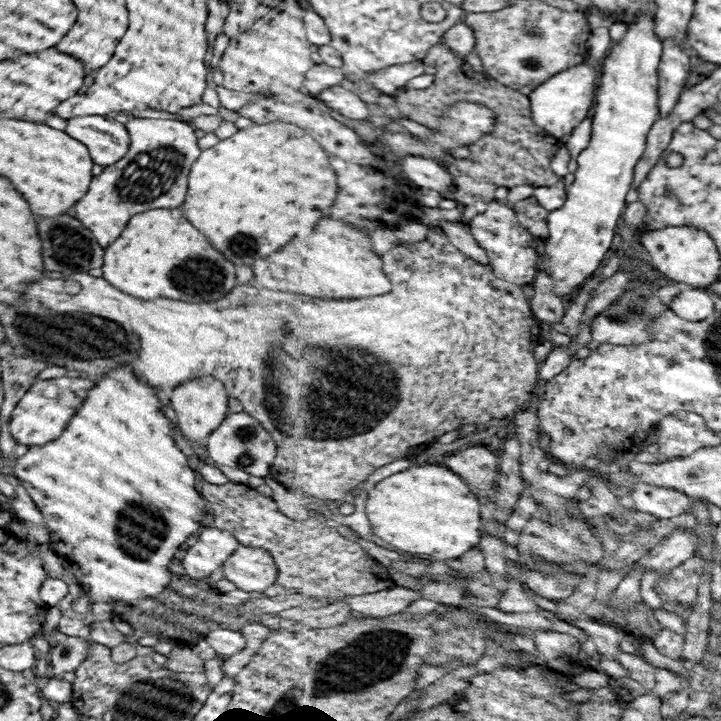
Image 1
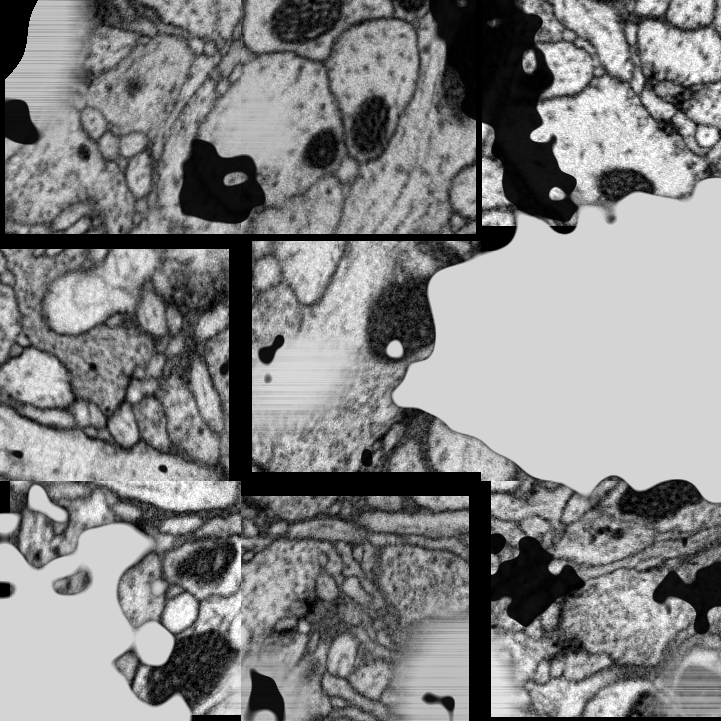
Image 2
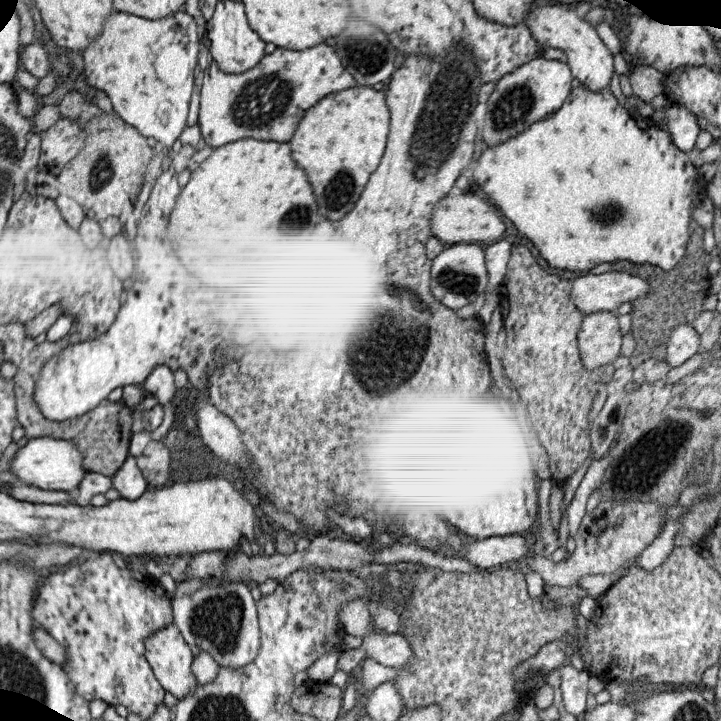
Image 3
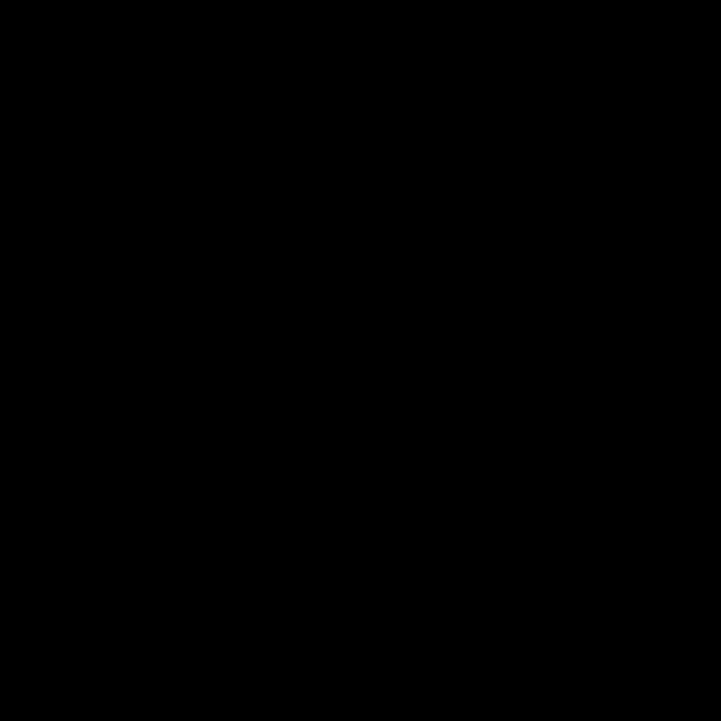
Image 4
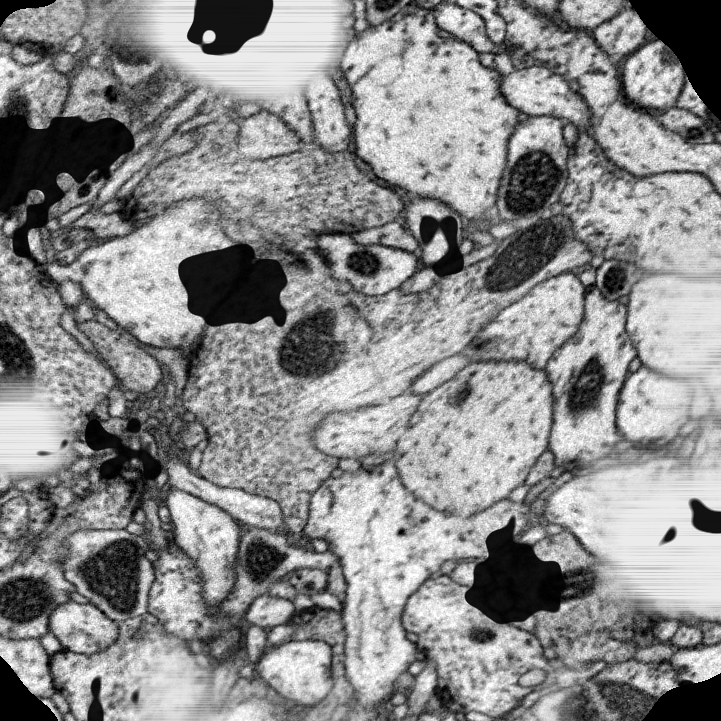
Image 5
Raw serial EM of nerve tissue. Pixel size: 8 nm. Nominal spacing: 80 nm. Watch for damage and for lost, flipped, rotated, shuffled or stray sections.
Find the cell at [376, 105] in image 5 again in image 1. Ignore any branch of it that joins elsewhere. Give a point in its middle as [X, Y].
[121, 486]

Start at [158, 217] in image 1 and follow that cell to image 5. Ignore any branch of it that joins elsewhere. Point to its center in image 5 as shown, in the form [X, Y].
[539, 321]

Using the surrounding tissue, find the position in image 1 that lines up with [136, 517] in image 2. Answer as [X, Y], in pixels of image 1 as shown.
[625, 223]

